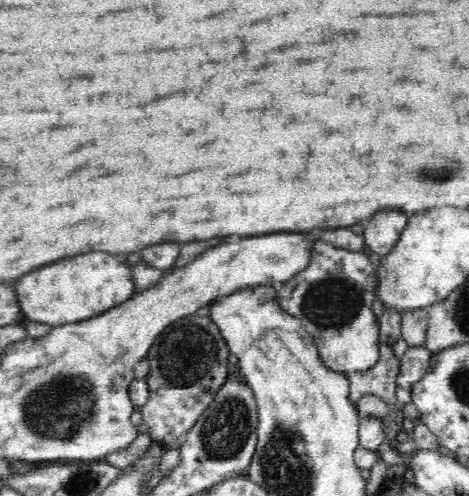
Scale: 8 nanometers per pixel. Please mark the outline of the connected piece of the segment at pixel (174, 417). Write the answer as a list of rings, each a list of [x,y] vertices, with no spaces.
[[[210,308],[208,310],[198,310],[198,314],[190,314],[188,318],[180,318],[178,322],[170,322],[166,330],[156,338],[148,352],[150,360],[150,374],[148,374],[148,388],[152,390],[152,398],[144,408],[138,410],[138,420],[148,424],[148,434],[154,440],[170,442],[170,446],[180,448],[184,442],[182,438],[196,426],[196,422],[202,418],[202,414],[212,406],[216,394],[222,390],[226,380],[230,378],[228,374],[228,362],[232,362],[232,352],[222,336],[220,326],[210,318]]]

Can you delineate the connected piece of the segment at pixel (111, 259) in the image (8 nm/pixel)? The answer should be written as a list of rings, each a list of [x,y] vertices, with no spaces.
[[[80,254],[74,258],[58,260],[42,270],[34,270],[34,274],[26,274],[22,282],[16,286],[18,300],[22,306],[24,316],[30,316],[32,322],[42,322],[54,326],[68,326],[78,324],[88,318],[106,314],[112,308],[130,302],[136,296],[134,284],[134,268],[126,264],[126,254]]]

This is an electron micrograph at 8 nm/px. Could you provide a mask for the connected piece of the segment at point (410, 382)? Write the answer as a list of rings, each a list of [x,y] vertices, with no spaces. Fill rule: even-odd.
[[[416,346],[408,348],[408,352],[402,356],[402,368],[398,376],[398,388],[402,390],[414,390],[418,380],[426,376],[426,370],[430,370],[430,360],[434,352],[428,350],[426,346]]]

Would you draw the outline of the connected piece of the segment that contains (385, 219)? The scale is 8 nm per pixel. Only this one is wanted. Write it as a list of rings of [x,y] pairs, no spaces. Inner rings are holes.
[[[382,210],[374,214],[374,218],[366,222],[366,252],[376,254],[380,258],[390,254],[398,244],[402,232],[406,230],[408,218],[408,214],[402,214],[398,210]]]

